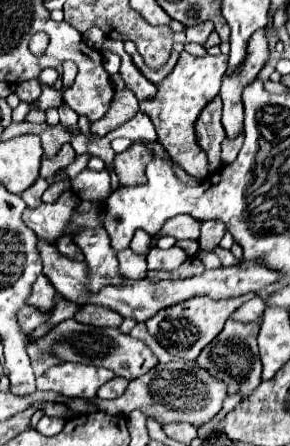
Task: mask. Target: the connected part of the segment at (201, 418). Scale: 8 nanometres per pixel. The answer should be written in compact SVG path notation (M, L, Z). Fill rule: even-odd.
M171 361L171 363L159 363L157 367L147 371L143 377L129 381L121 397L111 399L111 401L93 397L89 399L89 403L97 405L97 409L111 415L127 415L133 409L139 409L147 417L159 421L161 425L173 423L173 421L185 421L195 427L201 427L221 411L225 397L227 397L227 385L215 379L213 375L209 375L207 369L191 361Z

